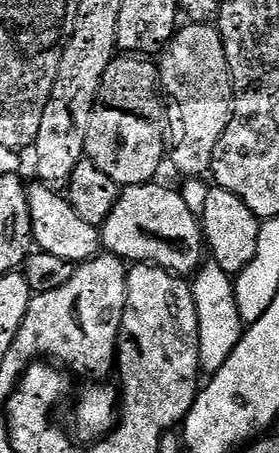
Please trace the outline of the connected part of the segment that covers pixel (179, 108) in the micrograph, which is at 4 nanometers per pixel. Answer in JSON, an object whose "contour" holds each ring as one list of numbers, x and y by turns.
{"contour":[[215,25,184,26,167,45,163,61,158,62,159,83,169,122,170,164,172,161,184,178,202,178,210,170,217,143,231,121,231,72,225,59,225,43]]}

